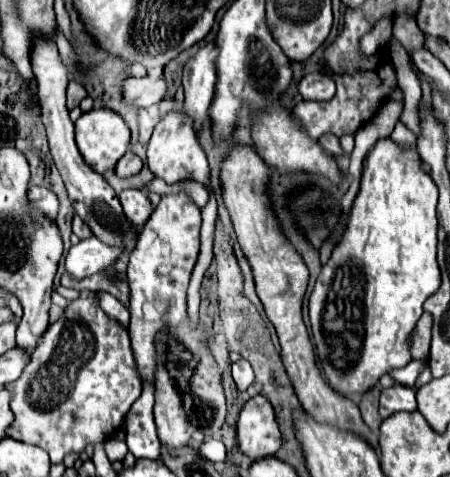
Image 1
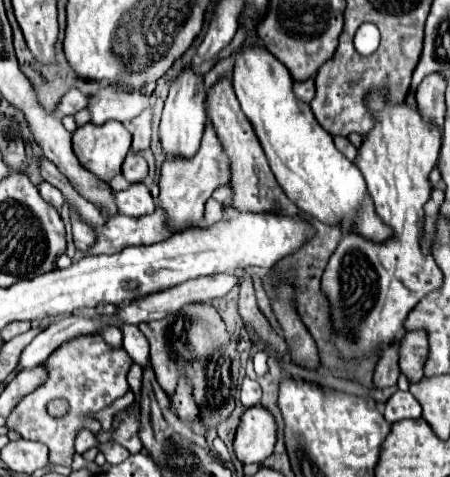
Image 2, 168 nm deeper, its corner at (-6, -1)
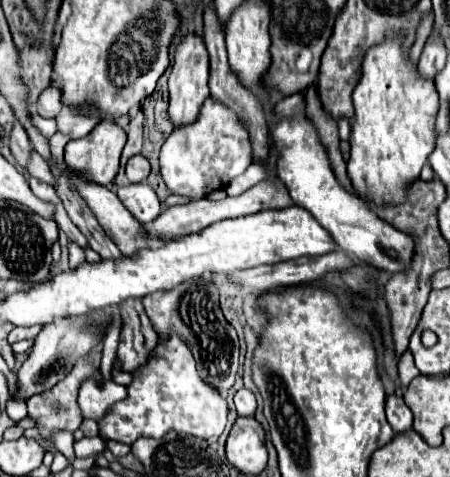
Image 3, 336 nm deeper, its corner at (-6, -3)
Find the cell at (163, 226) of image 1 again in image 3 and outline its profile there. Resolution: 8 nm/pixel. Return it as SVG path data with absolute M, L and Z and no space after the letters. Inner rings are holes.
M208 97L198 113L198 119L188 125L178 125L166 139L160 151L160 171L166 187L174 195L198 201L218 187L226 187L234 177L244 173L252 163L252 145L246 125L238 115L214 97Z

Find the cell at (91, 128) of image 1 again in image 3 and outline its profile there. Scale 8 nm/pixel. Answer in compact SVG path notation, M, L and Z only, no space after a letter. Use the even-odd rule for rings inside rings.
M104 119L86 137L70 141L66 145L66 165L76 175L80 175L80 179L86 179L98 185L110 185L118 173L120 153L124 145L126 145L126 133L112 119Z

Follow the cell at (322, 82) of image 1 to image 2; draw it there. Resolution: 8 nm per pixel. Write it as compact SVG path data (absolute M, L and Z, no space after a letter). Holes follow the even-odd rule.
M306 79L306 81L296 81L294 83L294 93L298 93L298 97L302 97L302 101L310 103L316 95L316 85L314 79Z

